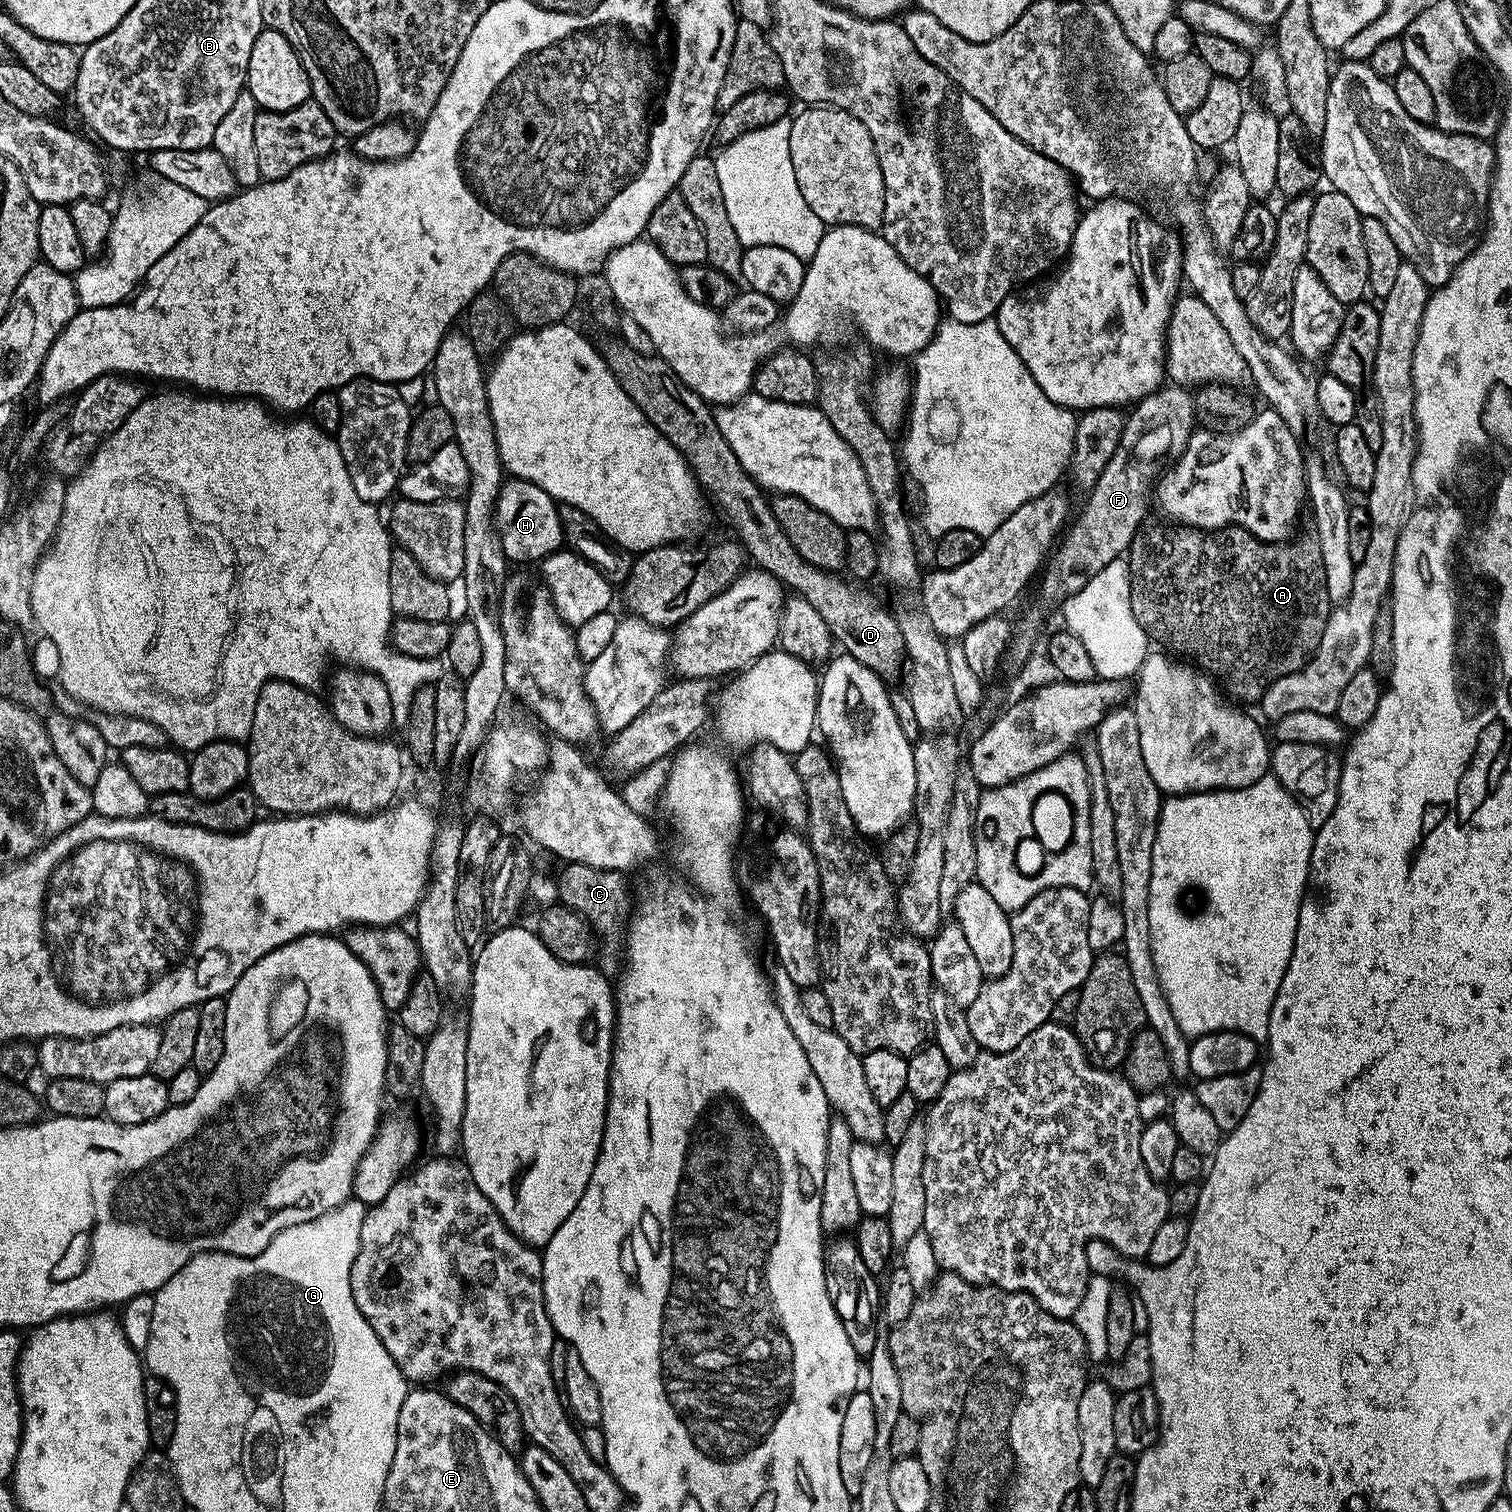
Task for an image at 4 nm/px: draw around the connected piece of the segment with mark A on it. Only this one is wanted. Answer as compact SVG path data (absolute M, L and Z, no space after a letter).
M1164 526L1168 528L1152 528L1137 532L1132 539L1132 546L1126 553L1128 569L1132 572L1132 609L1138 626L1153 641L1156 640L1165 649L1187 658L1197 669L1203 670L1233 701L1252 700L1258 702L1271 684L1278 678L1286 678L1286 674L1294 674L1302 670L1312 659L1322 642L1322 634L1326 630L1326 622L1330 611L1330 601L1326 590L1326 566L1322 566L1322 550L1318 547L1315 534L1308 534L1301 540L1289 539L1279 544L1267 544L1264 540L1252 536L1242 528L1235 526L1221 531L1219 534L1205 534L1203 531L1183 526Z

